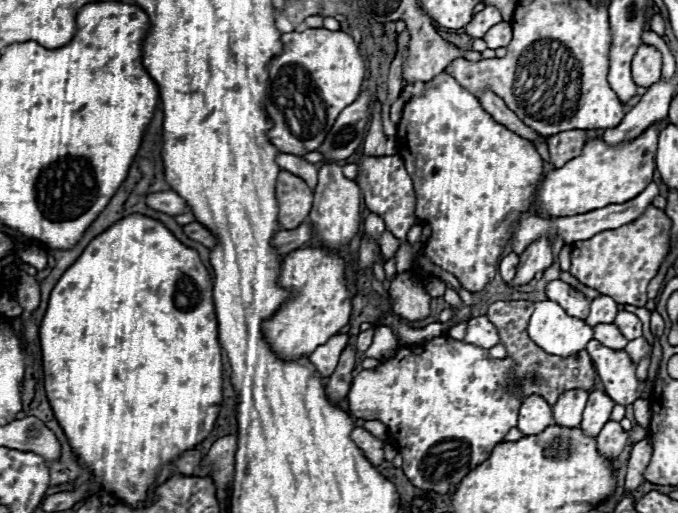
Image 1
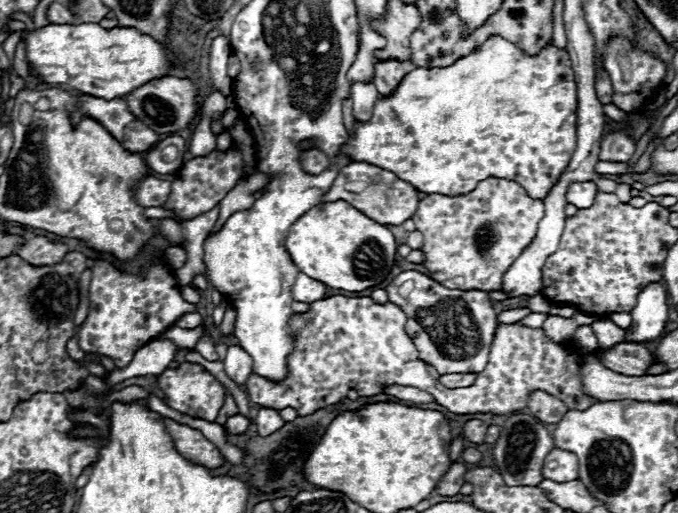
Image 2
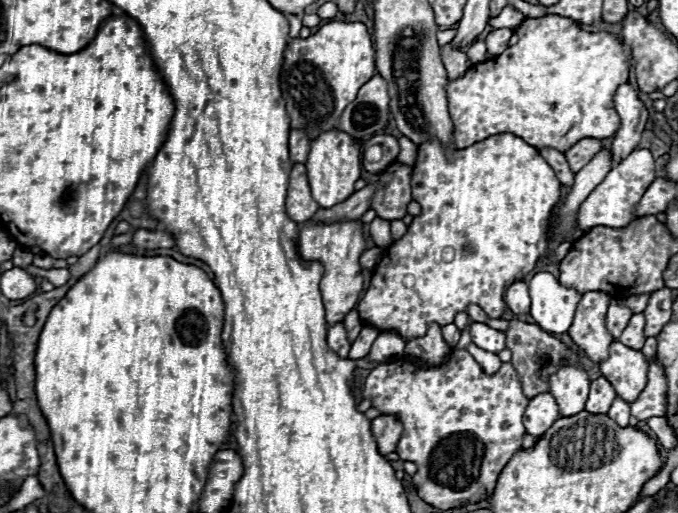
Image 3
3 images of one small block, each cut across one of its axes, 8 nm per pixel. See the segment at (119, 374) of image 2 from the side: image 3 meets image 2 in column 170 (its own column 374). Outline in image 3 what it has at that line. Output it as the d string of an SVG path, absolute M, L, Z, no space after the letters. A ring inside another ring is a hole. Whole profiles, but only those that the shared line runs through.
M380 332L376 342L372 344L370 350L370 360L372 362L386 362L398 354L404 352L406 340L398 336L398 332Z

